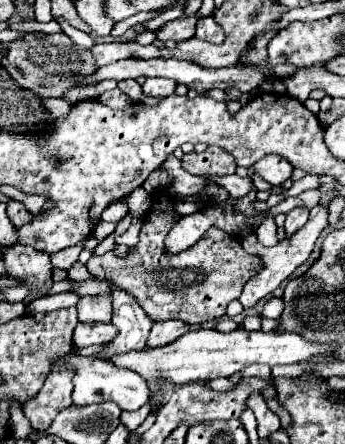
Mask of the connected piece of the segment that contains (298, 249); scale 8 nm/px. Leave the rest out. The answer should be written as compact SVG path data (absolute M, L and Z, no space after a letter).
M319 204L319 206L311 208L309 222L307 222L297 234L293 234L289 240L283 240L283 242L279 242L279 244L273 246L273 248L261 246L255 234L245 234L245 236L241 236L243 248L245 248L249 254L259 256L259 258L263 260L263 264L265 264L263 270L261 270L257 276L253 276L253 278L243 286L243 292L241 292L241 296L239 296L239 302L243 304L243 308L251 308L251 306L255 306L257 302L261 302L263 298L267 298L269 294L273 294L273 290L275 290L285 278L289 278L289 276L295 272L295 268L297 268L299 264L303 264L303 262L309 258L309 254L311 254L311 250L313 250L313 246L315 246L317 236L319 236L321 230L327 226L327 218L329 218L329 208L327 208L327 206Z

